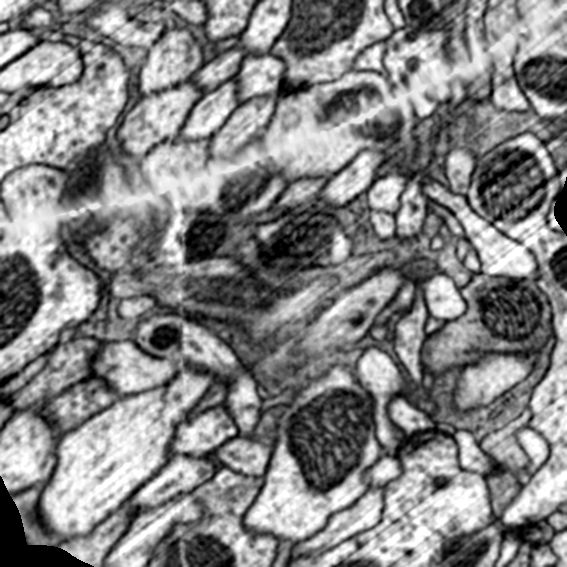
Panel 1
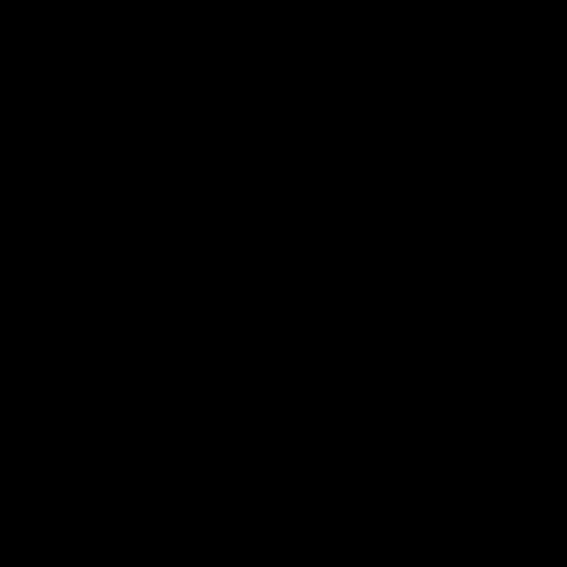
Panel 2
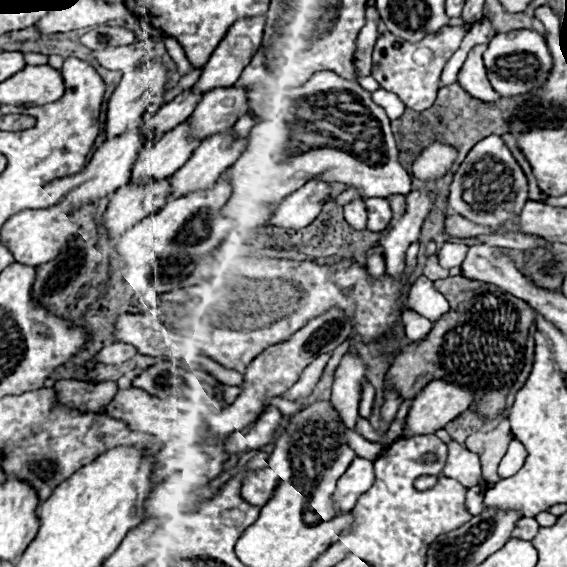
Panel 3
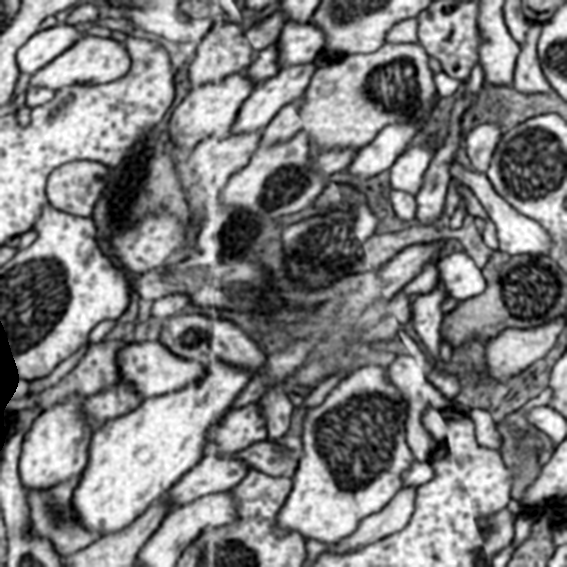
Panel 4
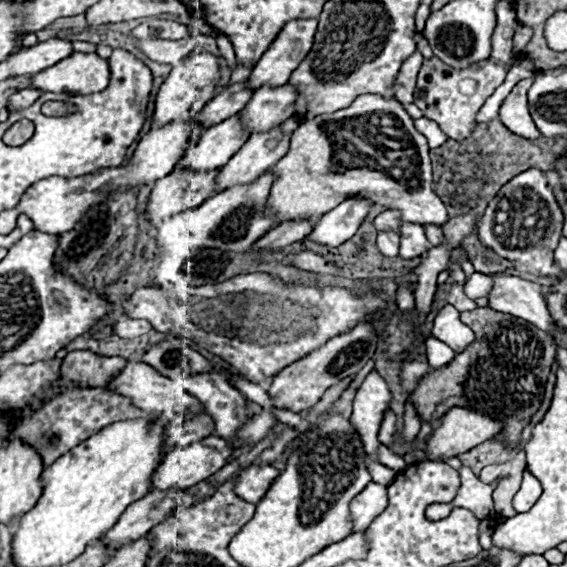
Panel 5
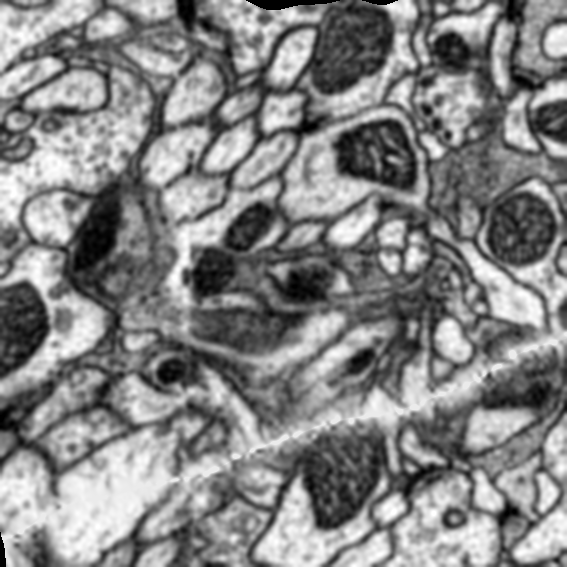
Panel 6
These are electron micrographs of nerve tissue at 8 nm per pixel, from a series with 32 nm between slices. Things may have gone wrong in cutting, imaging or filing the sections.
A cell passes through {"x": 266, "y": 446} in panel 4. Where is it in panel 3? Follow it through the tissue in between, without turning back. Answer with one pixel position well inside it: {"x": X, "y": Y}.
{"x": 257, "y": 490}

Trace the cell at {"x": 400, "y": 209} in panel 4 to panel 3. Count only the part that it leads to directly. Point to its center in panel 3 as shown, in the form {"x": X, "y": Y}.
{"x": 355, "y": 213}

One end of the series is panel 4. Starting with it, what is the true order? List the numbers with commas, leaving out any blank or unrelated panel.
4, 1, 6, 5, 3

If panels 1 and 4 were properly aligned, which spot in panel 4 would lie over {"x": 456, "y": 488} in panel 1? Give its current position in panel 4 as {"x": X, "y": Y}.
{"x": 474, "y": 467}

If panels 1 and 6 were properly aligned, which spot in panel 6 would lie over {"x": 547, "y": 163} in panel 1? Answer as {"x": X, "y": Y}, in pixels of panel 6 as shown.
{"x": 557, "y": 207}

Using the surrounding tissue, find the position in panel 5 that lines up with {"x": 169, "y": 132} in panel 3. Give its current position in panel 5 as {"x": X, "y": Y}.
{"x": 212, "y": 131}

